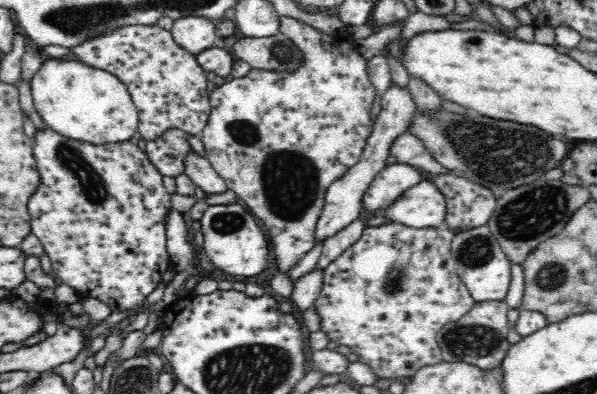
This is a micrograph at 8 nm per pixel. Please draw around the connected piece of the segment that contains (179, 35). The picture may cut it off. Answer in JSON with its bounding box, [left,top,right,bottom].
[171,16,219,54]

